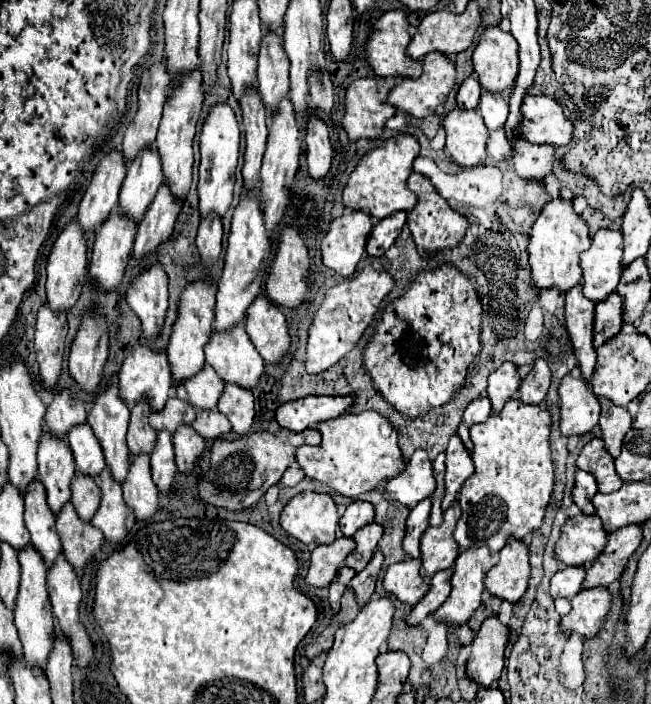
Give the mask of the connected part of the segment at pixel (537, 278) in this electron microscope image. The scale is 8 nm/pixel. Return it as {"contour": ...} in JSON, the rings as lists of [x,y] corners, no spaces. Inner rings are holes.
{"contour":[[[551,199],[539,213],[533,229],[531,229],[531,241],[529,241],[529,263],[533,273],[533,285],[537,289],[549,289],[557,287],[561,291],[569,291],[573,285],[581,279],[579,269],[579,257],[583,251],[587,251],[591,245],[591,237],[587,231],[587,221],[575,213],[573,199]]]}

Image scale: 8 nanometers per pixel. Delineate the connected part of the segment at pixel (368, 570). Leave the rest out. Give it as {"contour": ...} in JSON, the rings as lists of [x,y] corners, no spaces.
{"contour":[[[375,551],[373,559],[367,563],[367,567],[363,571],[359,571],[353,579],[351,579],[351,587],[355,589],[357,593],[357,601],[359,605],[365,605],[373,591],[375,591],[375,583],[377,583],[377,577],[379,577],[379,571],[381,571],[381,565],[383,565],[383,553]]]}

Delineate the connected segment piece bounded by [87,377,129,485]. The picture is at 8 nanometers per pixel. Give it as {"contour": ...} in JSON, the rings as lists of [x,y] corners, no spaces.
{"contour":[[[113,377],[111,385],[101,391],[95,401],[93,407],[87,415],[87,421],[91,425],[91,429],[95,431],[95,437],[101,443],[101,449],[105,453],[105,463],[111,469],[111,475],[115,477],[115,481],[119,481],[119,485],[123,485],[127,473],[129,473],[129,449],[125,443],[127,437],[127,425],[129,425],[129,407],[119,399],[119,385],[117,385],[117,377]]]}

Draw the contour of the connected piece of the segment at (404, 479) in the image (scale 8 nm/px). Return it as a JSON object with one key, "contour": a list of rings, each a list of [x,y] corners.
{"contour":[[[417,449],[407,463],[407,469],[395,477],[393,481],[387,481],[385,485],[385,497],[399,501],[407,507],[415,507],[425,497],[433,495],[433,509],[431,509],[431,525],[443,523],[443,453],[439,453],[431,465],[431,459],[427,459],[427,451]]]}

